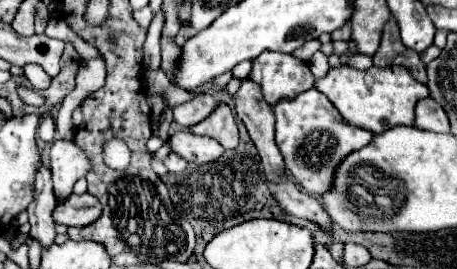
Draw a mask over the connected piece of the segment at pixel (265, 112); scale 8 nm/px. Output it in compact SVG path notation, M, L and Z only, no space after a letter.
M249 79L241 81L239 91L233 95L233 103L235 103L235 111L239 119L245 123L249 137L253 139L259 151L267 177L273 179L281 169L285 169L283 157L275 145L273 107L263 101L259 85Z

